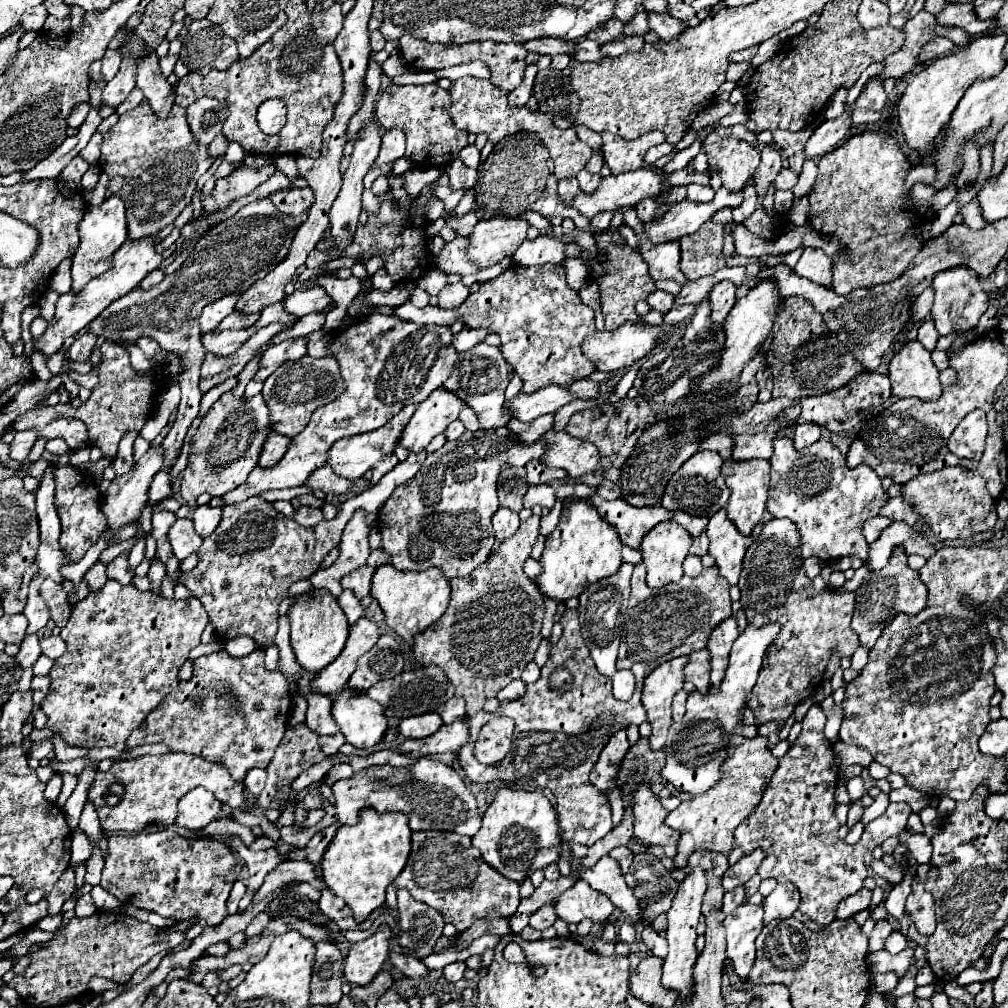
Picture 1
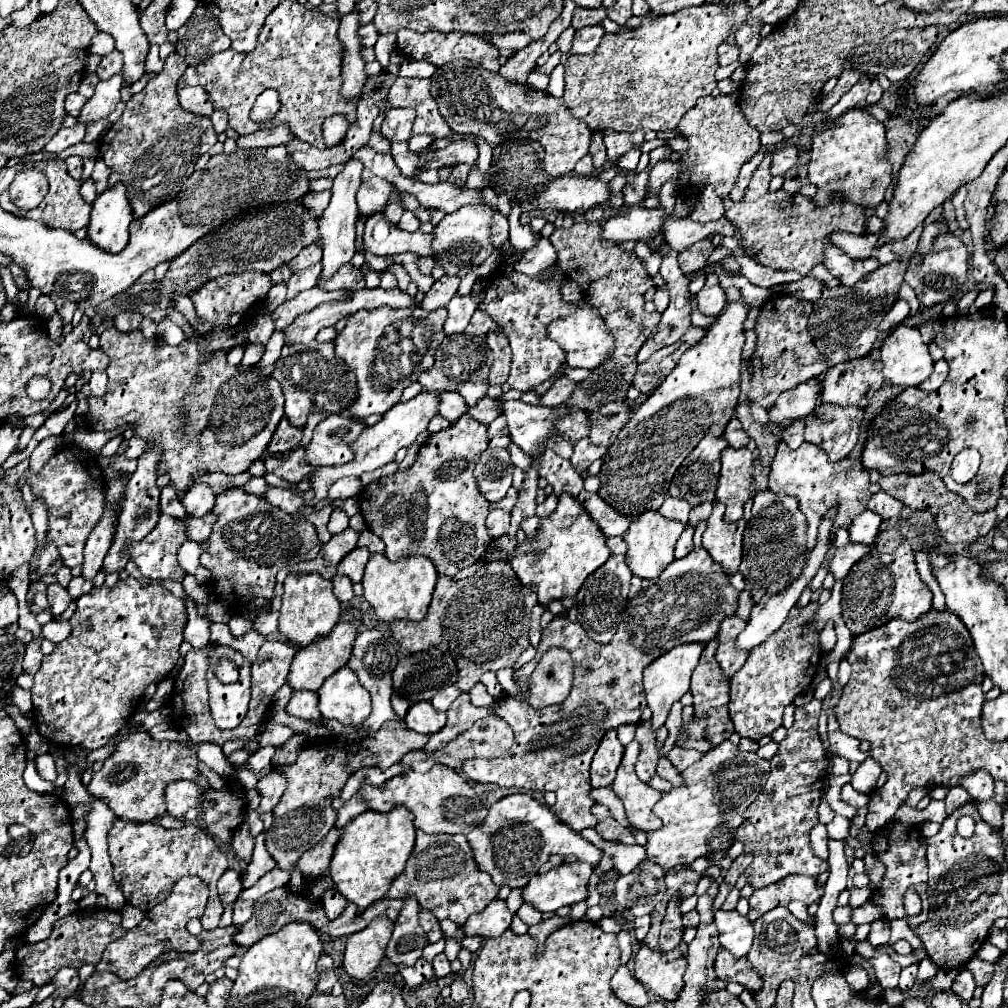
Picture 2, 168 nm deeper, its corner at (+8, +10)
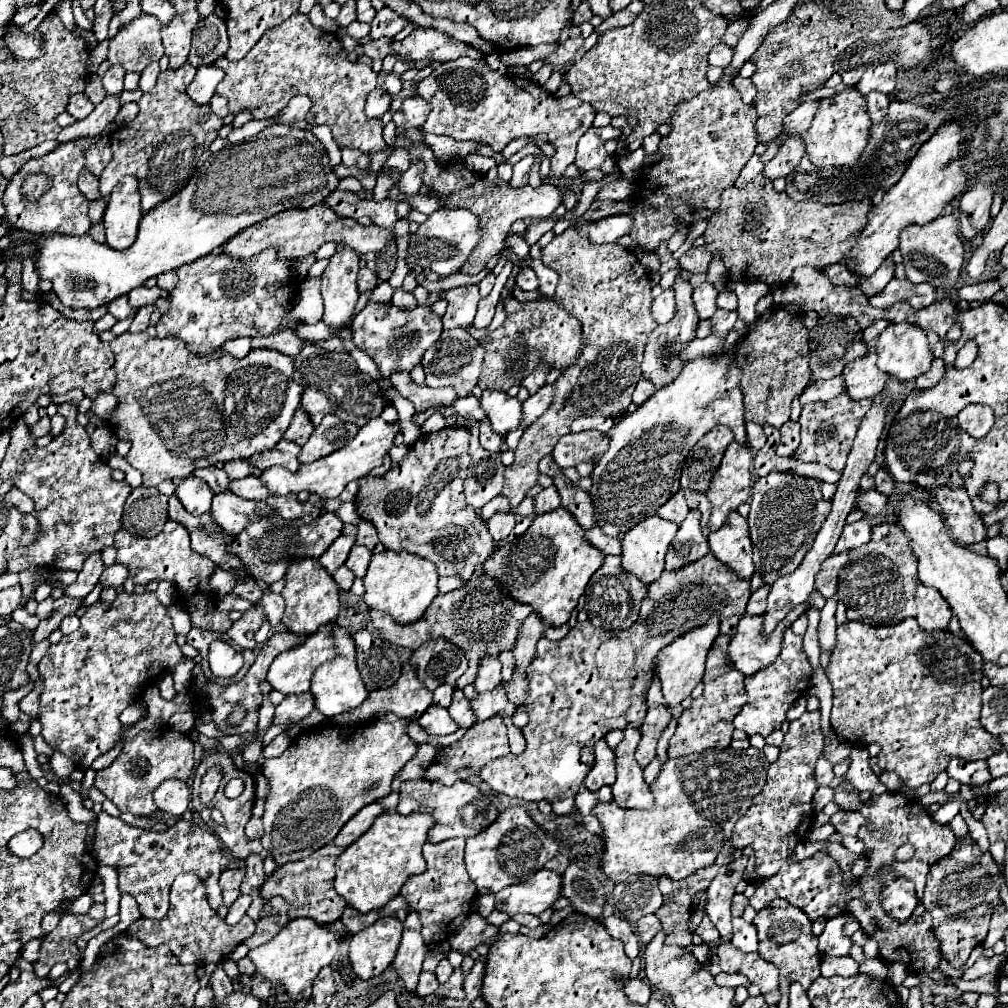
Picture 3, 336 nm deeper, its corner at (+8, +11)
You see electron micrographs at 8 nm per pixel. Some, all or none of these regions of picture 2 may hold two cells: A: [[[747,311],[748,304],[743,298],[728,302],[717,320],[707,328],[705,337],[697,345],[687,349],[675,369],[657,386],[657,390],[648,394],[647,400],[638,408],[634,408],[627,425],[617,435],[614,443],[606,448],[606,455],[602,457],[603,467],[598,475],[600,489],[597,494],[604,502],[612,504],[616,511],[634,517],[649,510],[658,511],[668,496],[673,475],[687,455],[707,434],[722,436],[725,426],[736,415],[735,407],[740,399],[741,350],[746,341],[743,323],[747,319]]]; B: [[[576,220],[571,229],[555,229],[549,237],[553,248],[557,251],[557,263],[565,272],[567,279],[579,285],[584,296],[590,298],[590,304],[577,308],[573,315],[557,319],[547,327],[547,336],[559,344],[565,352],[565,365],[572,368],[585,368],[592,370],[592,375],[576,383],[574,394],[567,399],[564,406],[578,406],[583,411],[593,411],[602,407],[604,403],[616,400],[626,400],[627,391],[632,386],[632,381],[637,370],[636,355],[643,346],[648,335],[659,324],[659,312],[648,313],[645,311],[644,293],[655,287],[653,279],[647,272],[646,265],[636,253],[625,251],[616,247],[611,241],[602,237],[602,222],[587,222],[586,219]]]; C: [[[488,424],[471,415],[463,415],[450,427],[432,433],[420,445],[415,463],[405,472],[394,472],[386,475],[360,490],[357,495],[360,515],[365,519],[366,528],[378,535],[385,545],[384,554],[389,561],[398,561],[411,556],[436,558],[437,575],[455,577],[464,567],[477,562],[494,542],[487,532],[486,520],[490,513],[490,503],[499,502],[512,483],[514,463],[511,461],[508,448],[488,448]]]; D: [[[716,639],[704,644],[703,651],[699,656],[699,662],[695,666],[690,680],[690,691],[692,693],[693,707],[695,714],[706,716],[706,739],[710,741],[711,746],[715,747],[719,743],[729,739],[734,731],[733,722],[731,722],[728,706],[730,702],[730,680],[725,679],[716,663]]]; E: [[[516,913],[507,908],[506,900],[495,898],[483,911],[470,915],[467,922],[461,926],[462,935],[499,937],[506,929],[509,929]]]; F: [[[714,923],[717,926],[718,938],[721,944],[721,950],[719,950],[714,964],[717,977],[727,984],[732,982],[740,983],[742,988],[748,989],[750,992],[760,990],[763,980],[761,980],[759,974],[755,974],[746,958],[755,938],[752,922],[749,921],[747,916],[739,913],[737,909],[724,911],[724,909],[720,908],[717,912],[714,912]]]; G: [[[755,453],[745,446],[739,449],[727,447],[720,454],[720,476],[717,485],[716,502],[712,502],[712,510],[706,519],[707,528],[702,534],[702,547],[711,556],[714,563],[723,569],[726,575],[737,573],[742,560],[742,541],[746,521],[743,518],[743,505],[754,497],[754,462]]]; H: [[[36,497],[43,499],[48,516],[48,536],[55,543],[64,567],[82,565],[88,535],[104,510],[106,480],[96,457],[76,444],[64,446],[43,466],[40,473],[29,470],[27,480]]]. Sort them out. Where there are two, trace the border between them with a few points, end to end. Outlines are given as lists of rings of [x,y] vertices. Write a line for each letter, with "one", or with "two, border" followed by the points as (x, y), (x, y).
A: one
B: two, border (589, 305), (598, 310), (598, 315), (614, 337), (612, 351), (592, 370)
C: two, border (488, 448), (478, 457), (473, 473), (478, 490), (490, 502)
D: one
E: one
F: two, border (721, 949), (729, 950), (737, 958), (745, 957)
G: two, border (716, 502), (721, 502), (725, 507), (723, 517), (728, 522), (735, 522), (741, 518)
H: one

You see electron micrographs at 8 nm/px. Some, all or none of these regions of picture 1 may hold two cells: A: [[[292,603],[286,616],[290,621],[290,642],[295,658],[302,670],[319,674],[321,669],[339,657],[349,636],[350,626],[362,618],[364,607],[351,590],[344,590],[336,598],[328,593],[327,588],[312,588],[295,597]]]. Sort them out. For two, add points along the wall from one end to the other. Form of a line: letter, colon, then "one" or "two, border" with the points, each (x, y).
A: two, border (337, 598), (336, 601), (350, 625)

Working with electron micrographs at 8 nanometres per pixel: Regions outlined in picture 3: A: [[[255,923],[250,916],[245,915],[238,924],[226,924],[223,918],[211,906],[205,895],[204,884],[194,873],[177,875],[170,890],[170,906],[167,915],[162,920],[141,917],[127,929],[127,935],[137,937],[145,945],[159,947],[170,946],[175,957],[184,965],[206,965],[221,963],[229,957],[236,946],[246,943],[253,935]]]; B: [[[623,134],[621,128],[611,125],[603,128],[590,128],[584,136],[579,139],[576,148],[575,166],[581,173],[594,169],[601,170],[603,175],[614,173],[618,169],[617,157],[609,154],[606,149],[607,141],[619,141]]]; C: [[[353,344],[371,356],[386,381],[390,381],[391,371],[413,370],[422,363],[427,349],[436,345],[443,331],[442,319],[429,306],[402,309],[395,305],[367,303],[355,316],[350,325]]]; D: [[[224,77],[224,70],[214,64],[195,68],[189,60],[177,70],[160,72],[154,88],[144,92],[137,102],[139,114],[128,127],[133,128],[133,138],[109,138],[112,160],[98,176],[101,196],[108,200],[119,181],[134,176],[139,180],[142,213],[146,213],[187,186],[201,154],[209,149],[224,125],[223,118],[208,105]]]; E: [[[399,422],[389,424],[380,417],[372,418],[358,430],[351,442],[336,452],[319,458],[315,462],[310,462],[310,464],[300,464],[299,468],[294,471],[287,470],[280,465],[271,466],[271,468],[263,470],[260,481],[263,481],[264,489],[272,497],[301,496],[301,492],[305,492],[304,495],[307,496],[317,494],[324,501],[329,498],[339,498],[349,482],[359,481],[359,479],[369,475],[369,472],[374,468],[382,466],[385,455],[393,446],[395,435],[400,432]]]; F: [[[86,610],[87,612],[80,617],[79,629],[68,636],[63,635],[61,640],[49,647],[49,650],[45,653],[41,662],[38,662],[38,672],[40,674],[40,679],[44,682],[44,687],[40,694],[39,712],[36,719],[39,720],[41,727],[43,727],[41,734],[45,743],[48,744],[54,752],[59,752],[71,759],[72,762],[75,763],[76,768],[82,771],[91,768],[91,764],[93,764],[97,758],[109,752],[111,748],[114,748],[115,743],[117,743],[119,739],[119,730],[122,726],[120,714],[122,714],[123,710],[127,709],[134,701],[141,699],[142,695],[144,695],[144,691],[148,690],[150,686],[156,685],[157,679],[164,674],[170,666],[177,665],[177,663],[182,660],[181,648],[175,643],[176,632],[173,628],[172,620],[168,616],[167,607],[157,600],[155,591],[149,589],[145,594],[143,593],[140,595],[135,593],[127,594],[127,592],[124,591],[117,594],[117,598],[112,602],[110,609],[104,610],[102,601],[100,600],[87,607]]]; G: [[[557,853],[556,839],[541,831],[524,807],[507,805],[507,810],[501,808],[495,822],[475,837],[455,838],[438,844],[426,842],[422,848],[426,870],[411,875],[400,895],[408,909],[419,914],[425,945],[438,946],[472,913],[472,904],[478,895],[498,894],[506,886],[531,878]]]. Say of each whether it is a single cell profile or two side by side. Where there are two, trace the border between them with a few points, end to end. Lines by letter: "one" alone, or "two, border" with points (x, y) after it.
A: one
B: one
C: one
D: two, border (196, 68), (187, 86), (186, 93), (193, 100), (202, 105), (207, 105)
E: one
F: one
G: two, border (466, 839), (463, 865), (471, 883), (475, 887), (477, 895)

